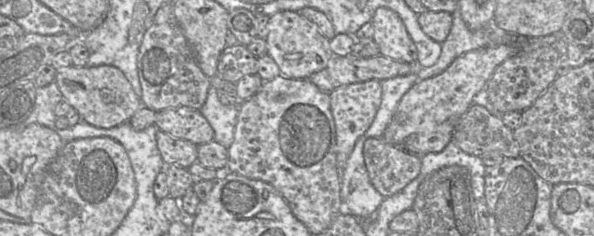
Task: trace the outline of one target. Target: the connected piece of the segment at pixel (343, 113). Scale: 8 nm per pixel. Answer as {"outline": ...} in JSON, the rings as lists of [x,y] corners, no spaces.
{"outline":[[[372,79],[338,87],[329,93],[336,129],[337,169],[341,178],[347,160],[357,142],[372,125],[382,101],[381,81]]]}

